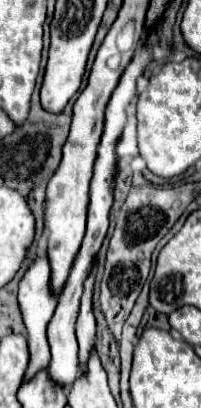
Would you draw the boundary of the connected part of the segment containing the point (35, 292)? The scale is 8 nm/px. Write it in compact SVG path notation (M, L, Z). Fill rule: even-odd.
M45 256L37 258L31 268L25 272L21 284L19 284L19 306L23 312L23 320L27 326L27 342L29 342L29 366L25 370L25 382L31 380L37 372L45 370L49 364L49 344L47 344L47 324L53 318L57 298L49 292L49 262Z

